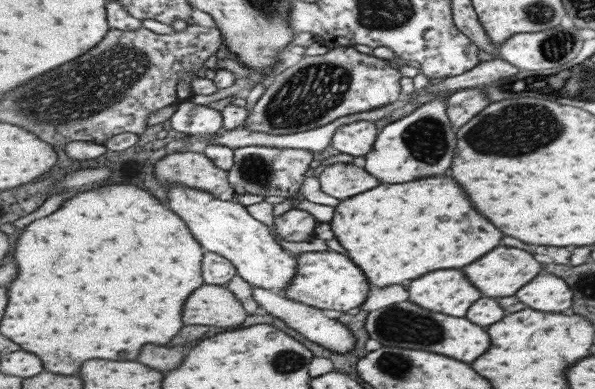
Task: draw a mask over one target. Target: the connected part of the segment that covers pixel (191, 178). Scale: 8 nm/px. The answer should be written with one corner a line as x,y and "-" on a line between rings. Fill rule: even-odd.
201,148
168,153
157,161
156,176
164,185
186,185
210,191
216,199
230,201
236,191
228,181
228,173
218,167

